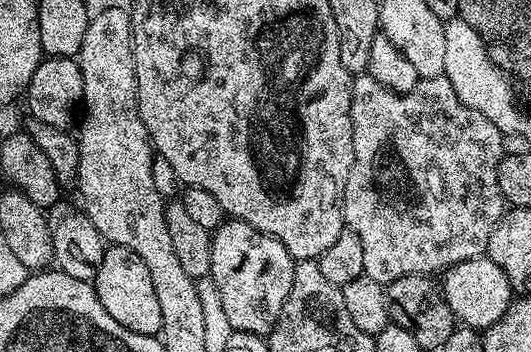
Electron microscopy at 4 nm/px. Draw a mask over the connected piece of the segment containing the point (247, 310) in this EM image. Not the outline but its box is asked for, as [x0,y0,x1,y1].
[208,221,295,335]

